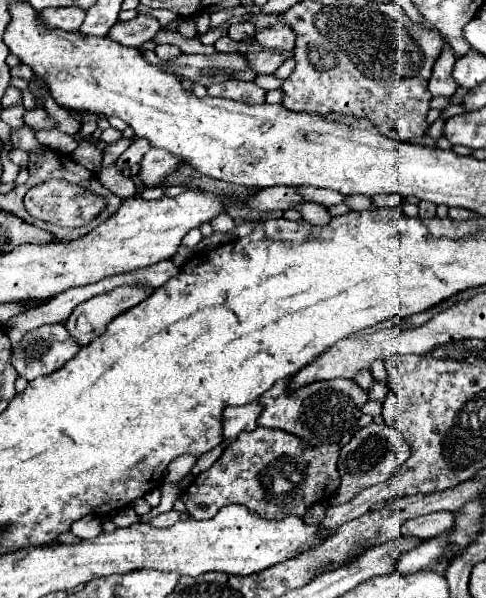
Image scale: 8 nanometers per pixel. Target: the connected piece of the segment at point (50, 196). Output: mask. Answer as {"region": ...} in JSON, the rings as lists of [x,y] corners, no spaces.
{"region":[[[47,181],[47,183],[39,185],[39,187],[33,187],[25,195],[25,207],[37,219],[45,219],[45,221],[51,221],[51,223],[57,223],[57,225],[73,227],[73,225],[83,225],[85,221],[93,219],[93,213],[99,213],[105,207],[105,203],[99,201],[97,197],[93,197],[89,191],[81,189],[75,183]]]}

